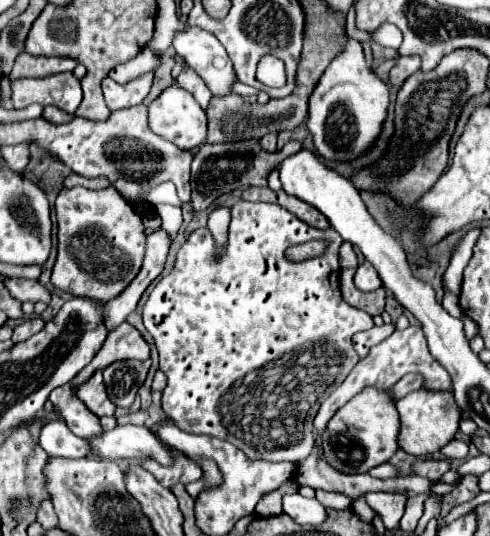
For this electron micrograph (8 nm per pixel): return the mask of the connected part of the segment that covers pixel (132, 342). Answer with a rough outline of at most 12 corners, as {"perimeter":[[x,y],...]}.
{"perimeter":[[129,322],[109,332],[91,364],[71,380],[87,380],[115,360],[147,360],[149,344]]}

